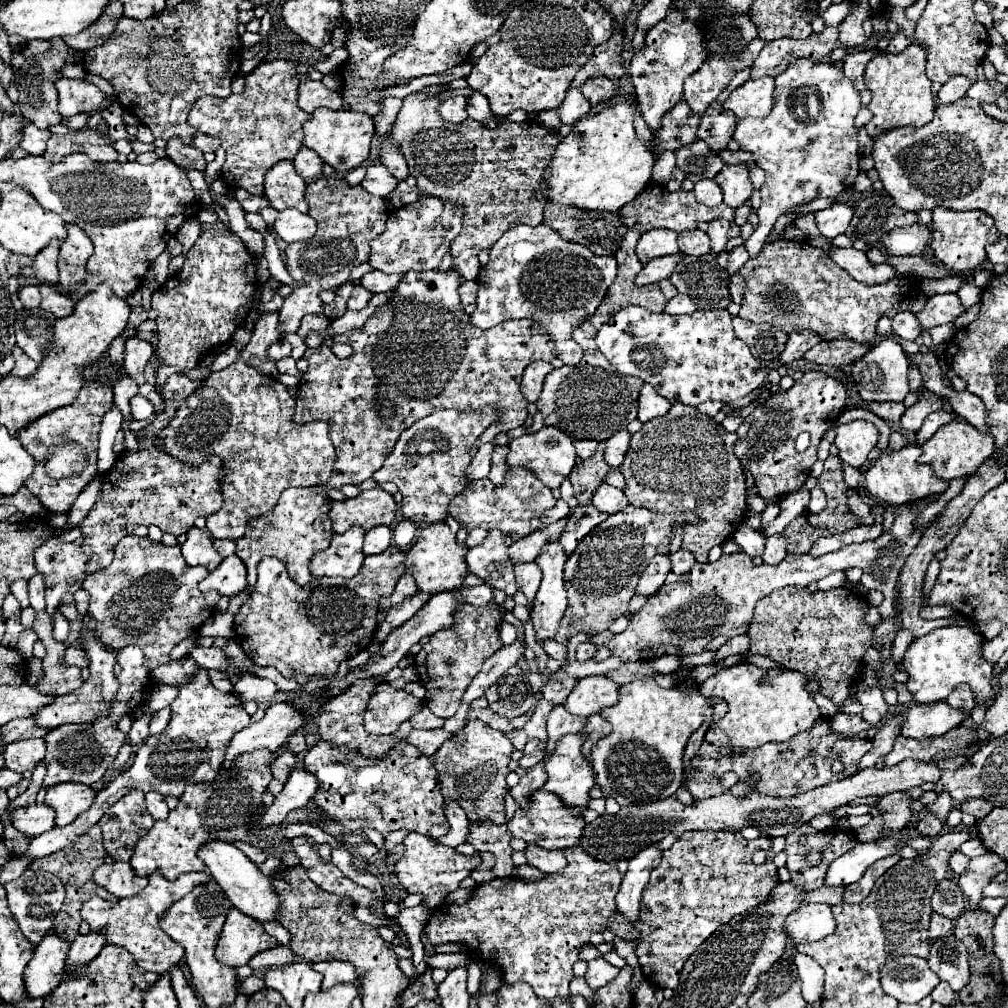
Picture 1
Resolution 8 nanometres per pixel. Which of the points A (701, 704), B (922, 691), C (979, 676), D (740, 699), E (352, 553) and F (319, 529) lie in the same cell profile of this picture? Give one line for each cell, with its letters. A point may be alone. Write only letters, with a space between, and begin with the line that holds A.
A
B C
D
E
F

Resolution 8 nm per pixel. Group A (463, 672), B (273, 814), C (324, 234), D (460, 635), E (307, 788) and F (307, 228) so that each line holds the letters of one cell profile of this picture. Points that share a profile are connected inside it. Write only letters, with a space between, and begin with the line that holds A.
A D
B E
C
F

